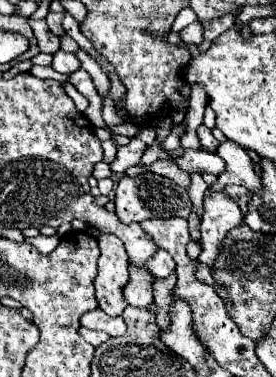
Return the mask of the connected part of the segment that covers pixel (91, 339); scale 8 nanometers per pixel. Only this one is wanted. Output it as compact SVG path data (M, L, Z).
M82 327L80 335L82 335L90 345L94 345L94 347L102 345L102 343L108 339L108 335L106 335L106 333L102 333L102 331L92 331L92 329L86 329L86 327Z

